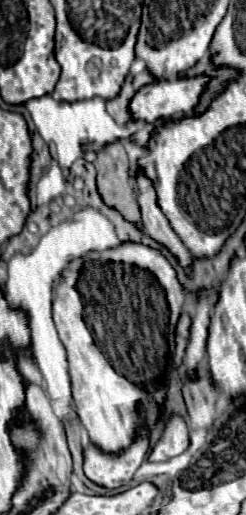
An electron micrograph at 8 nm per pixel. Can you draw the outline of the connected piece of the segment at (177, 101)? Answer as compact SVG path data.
M194 76L180 80L160 80L154 84L146 84L140 88L130 102L130 110L134 112L134 120L156 122L158 118L174 118L188 116L200 96L206 92L210 76Z

